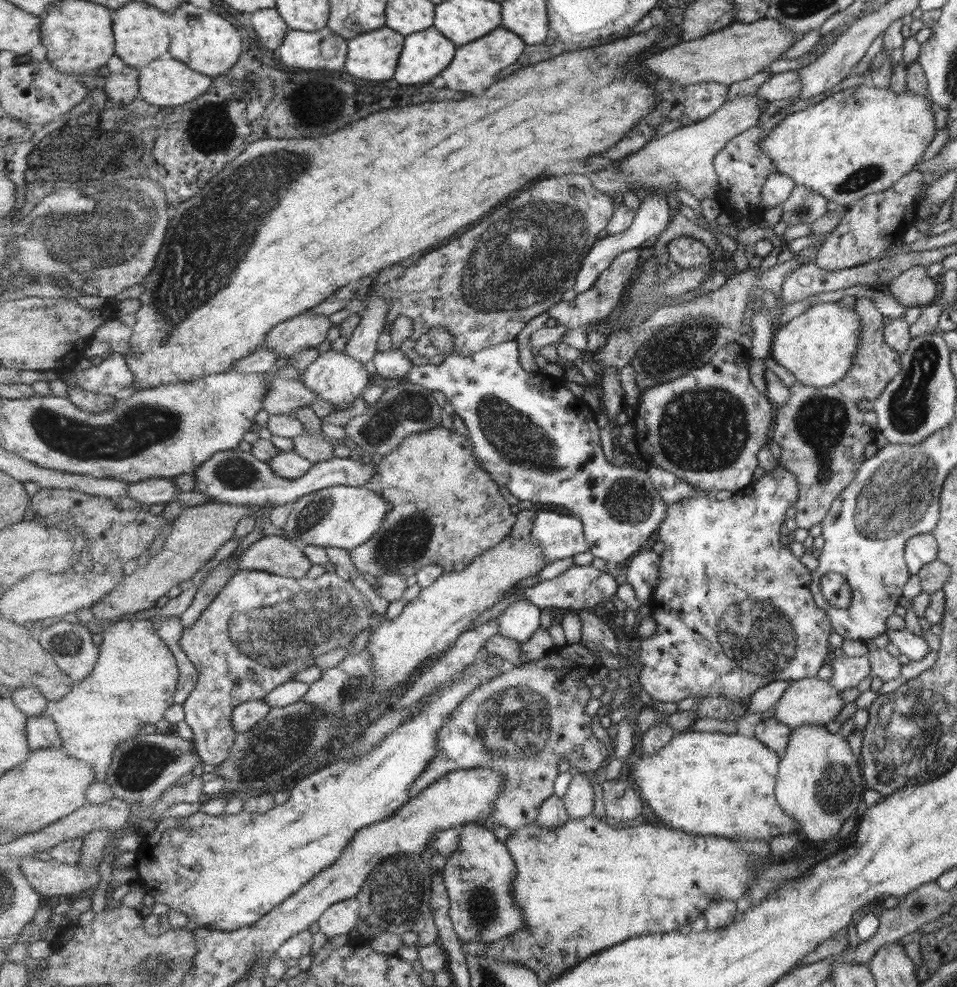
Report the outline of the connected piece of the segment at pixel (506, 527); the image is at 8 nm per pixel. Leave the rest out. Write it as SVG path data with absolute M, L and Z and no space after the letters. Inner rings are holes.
M440 426L408 436L398 450L384 458L379 468L380 474L368 479L366 488L384 496L393 510L388 513L382 530L374 539L350 550L364 575L377 579L394 572L410 577L432 564L444 566L447 573L463 572L476 558L505 542L518 522L518 514L514 514L512 504L508 504L508 498L502 494L499 482L479 466L471 439L458 434L455 429Z

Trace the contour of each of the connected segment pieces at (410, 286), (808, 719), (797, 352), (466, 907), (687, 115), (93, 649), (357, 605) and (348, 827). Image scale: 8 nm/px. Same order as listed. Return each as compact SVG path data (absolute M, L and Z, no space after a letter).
M581 171L560 176L560 178L552 178L552 180L542 180L542 182L538 182L538 184L532 186L530 190L522 192L516 200L512 200L512 204L498 208L498 212L494 212L494 214L492 214L490 218L486 218L482 224L478 224L478 226L472 228L470 232L464 232L463 236L458 238L458 240L452 240L452 244L448 244L439 249L436 248L436 250L432 250L427 255L423 255L421 260L416 262L416 264L406 268L404 274L399 278L394 278L387 283L380 282L372 288L374 294L370 293L370 295L384 295L388 301L392 301L392 304L390 304L392 305L391 314L388 314L388 324L386 324L386 330L384 330L384 334L382 334L382 338L380 338L379 349L382 349L382 351L392 349L391 325L394 324L394 320L400 318L400 316L407 316L413 320L414 333L402 344L402 349L404 349L406 355L412 358L412 362L417 365L439 365L445 359L445 356L441 353L425 355L418 351L417 347L420 338L424 337L424 334L428 334L432 328L446 328L448 332L452 333L456 338L456 351L458 354L462 355L475 355L484 349L502 344L503 342L516 341L518 336L520 336L520 332L528 326L530 320L534 320L536 316L540 316L540 314L544 314L544 312L549 312L552 306L564 300L566 292L570 292L570 290L576 286L576 282L578 282L578 271L582 264L589 258L588 256L591 254L592 248L595 248L596 242L599 242L600 234L602 234L604 230L608 231L608 226L611 224L611 220L615 217L617 211L616 206L618 206L618 204L616 204L614 197L608 195L608 193L604 193L604 191L600 191L600 189L594 185L594 181L590 179L589 175Z
M818 677L791 681L775 705L774 717L792 728L804 724L827 724L836 720L837 714L846 705L840 692L832 684Z
M838 302L815 303L806 312L787 322L773 336L771 354L775 362L794 374L796 380L806 386L832 387L846 376L860 345L860 318L856 310L841 307Z
M476 822L462 825L460 836L460 848L447 858L443 870L453 903L451 916L459 938L490 944L518 935L528 924L514 895L520 871L510 847L500 842L492 830Z
M716 82L691 85L684 95L684 119L698 122L716 112L727 100L728 88Z
M63 620L38 631L37 637L74 683L82 683L92 675L101 657L101 647L94 644L92 634L80 622Z
M242 570L238 571L232 578L232 581L228 583L228 586L218 595L218 598L210 604L210 608L204 612L202 618L196 622L196 626L192 628L186 628L184 632L184 638L182 638L182 647L186 650L186 653L192 657L194 664L198 666L200 670L200 682L196 686L196 690L190 694L190 698L185 702L184 706L187 711L186 722L190 724L195 734L194 739L197 742L197 750L202 757L203 762L207 768L216 768L222 763L226 762L230 756L232 756L232 748L237 741L238 733L234 730L234 714L238 706L243 705L245 702L265 700L273 690L279 688L279 686L286 685L288 682L294 680L294 676L307 670L310 666L316 665L316 659L326 653L331 653L342 647L348 647L352 641L355 642L355 638L367 628L375 628L374 617L372 617L372 607L366 597L356 588L354 582L350 580L347 582L338 576L335 571L326 572L324 576L318 578L318 580L311 580L310 578L293 578L284 577L283 575L271 574L270 571L258 571L258 570Z
M481 655L469 666L470 671L464 679L430 699L414 719L404 721L396 731L382 739L378 746L364 753L360 759L344 759L311 773L297 783L291 797L283 805L277 805L266 813L242 810L238 814L223 812L213 816L200 811L190 817L168 817L153 825L138 850L141 856L140 882L158 903L183 912L189 920L202 927L233 932L256 925L318 874L323 873L324 869L336 864L360 830L394 818L400 808L410 804L414 797L410 790L413 790L416 780L426 772L426 768L440 752L440 730L448 724L456 710L463 706L464 700L474 694L474 690L506 674L511 667L502 655Z

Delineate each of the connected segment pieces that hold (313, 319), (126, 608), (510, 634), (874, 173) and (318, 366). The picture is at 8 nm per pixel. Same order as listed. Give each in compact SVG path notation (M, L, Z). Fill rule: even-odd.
M306 312L292 320L283 321L266 338L263 348L276 349L281 357L317 348L330 338L334 322L330 315Z
M210 502L185 508L176 519L174 530L167 537L162 551L150 559L144 568L138 568L132 575L126 576L112 594L93 606L96 621L101 623L154 608L162 596L170 594L172 588L181 587L186 581L193 581L202 568L214 561L218 552L236 537L240 521L250 514L250 506L242 504Z
M528 599L514 601L498 617L498 622L501 635L525 643L542 626L542 609Z
M867 83L863 86L855 86L853 89L848 88L848 90L840 90L840 92L836 92L836 94L826 98L826 100L811 105L805 110L785 116L758 145L766 151L766 154L772 157L774 167L776 167L774 171L788 175L788 177L794 179L796 185L806 185L806 187L812 189L812 191L822 194L826 199L836 202L839 206L850 206L857 200L864 198L867 194L877 193L890 188L903 174L910 172L910 170L916 166L924 152L926 152L926 148L928 148L930 142L934 140L934 136L936 136L937 110L938 106L934 104L934 101L932 101L929 96L928 98L927 96L919 96L918 94L913 94L906 90L903 94L895 94L889 88L876 88L870 83Z
M331 350L320 354L306 369L304 383L312 387L320 397L336 406L336 411L349 408L356 402L360 394L364 394L366 386L373 382L373 374L364 361L348 355L346 351Z

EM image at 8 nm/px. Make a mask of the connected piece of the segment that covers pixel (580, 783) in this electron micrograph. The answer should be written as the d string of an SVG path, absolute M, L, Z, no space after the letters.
M578 772L573 777L564 800L571 818L582 819L590 816L594 812L594 806L596 806L593 779Z

